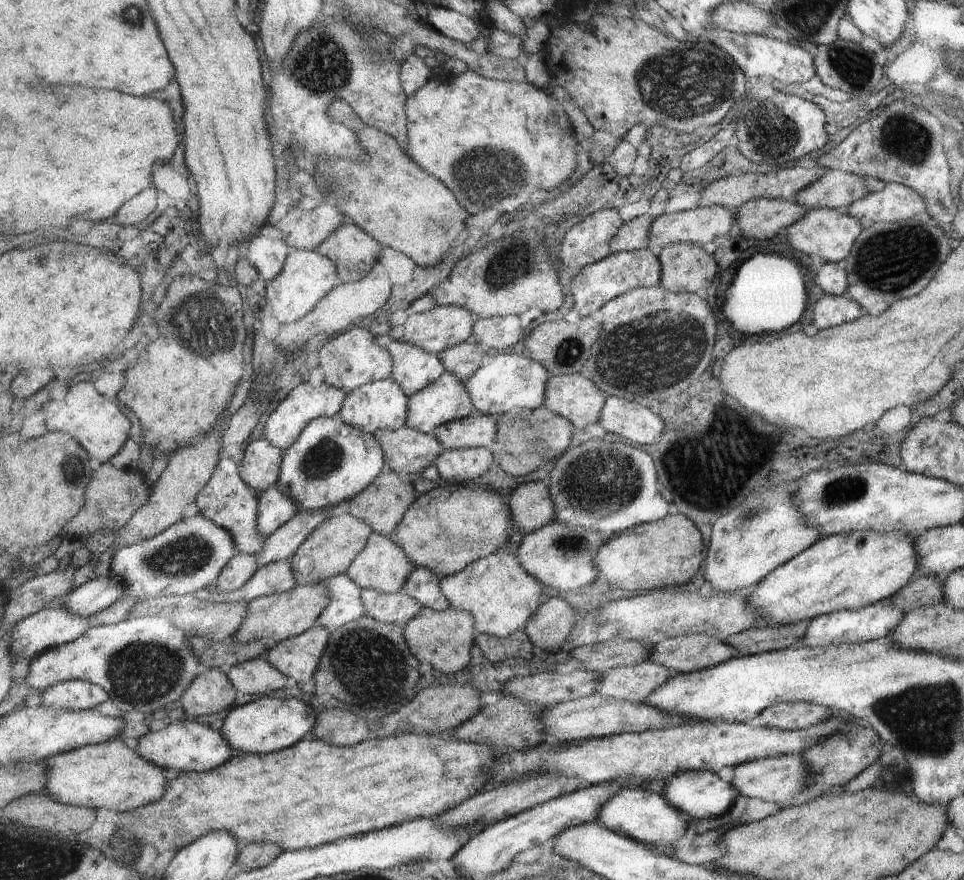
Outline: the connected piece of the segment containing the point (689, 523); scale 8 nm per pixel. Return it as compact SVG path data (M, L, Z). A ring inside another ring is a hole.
M667 515L660 521L647 523L606 538L604 545L597 549L593 564L598 578L607 581L613 588L639 594L645 590L657 591L665 586L679 586L693 580L701 564L701 542L696 522L687 516Z

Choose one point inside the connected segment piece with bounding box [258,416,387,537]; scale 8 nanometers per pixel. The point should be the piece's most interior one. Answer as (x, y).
(332, 462)

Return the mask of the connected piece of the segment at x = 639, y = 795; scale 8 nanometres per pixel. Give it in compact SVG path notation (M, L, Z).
M639 786L623 787L614 797L604 802L598 812L598 820L605 828L616 831L617 834L640 843L668 848L685 836L689 822L685 813L673 808L661 795L643 790Z

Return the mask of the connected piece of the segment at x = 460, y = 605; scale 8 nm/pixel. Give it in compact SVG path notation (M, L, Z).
M499 550L476 560L464 571L442 577L440 587L452 606L462 611L469 611L476 622L477 632L506 637L524 630L527 621L538 611L544 600L543 586L540 580L533 578L521 566L517 556Z

